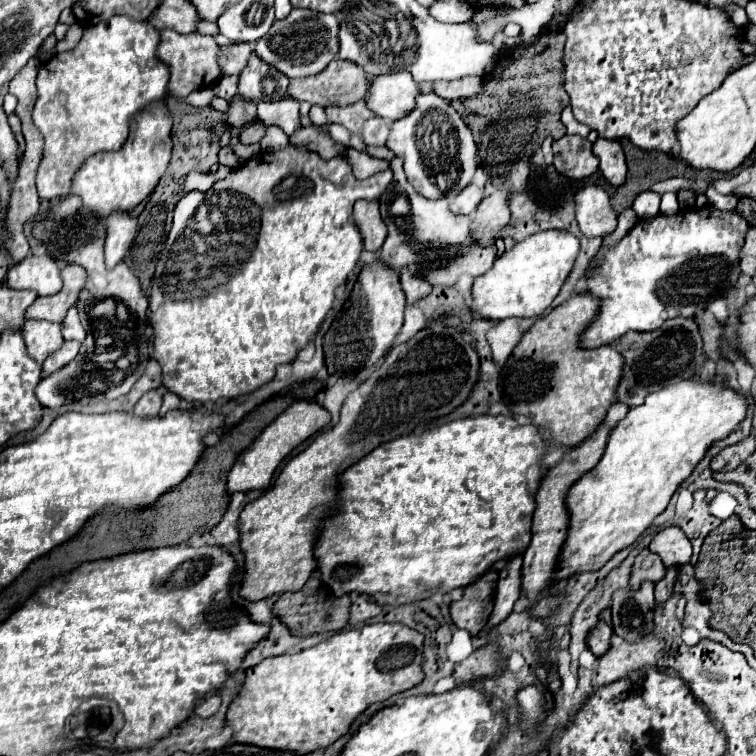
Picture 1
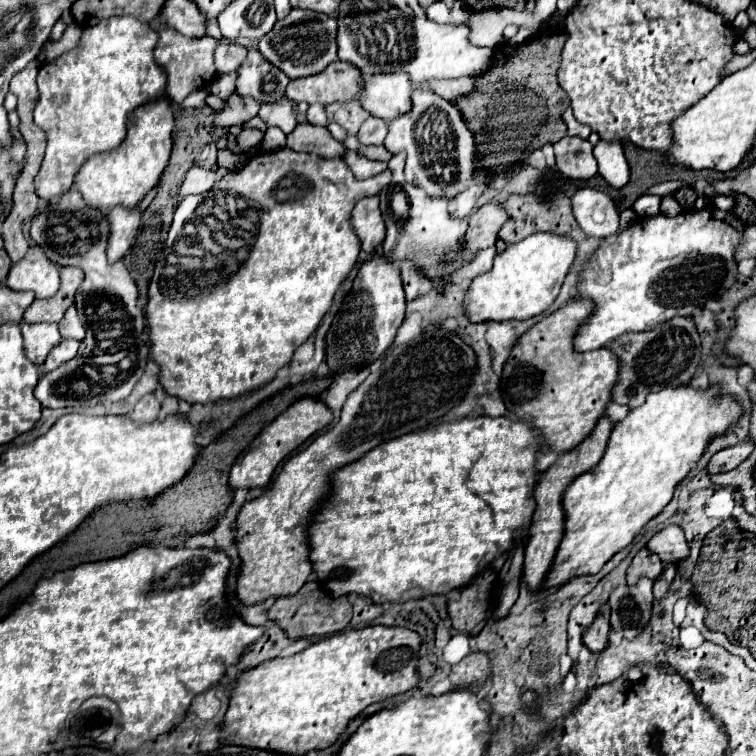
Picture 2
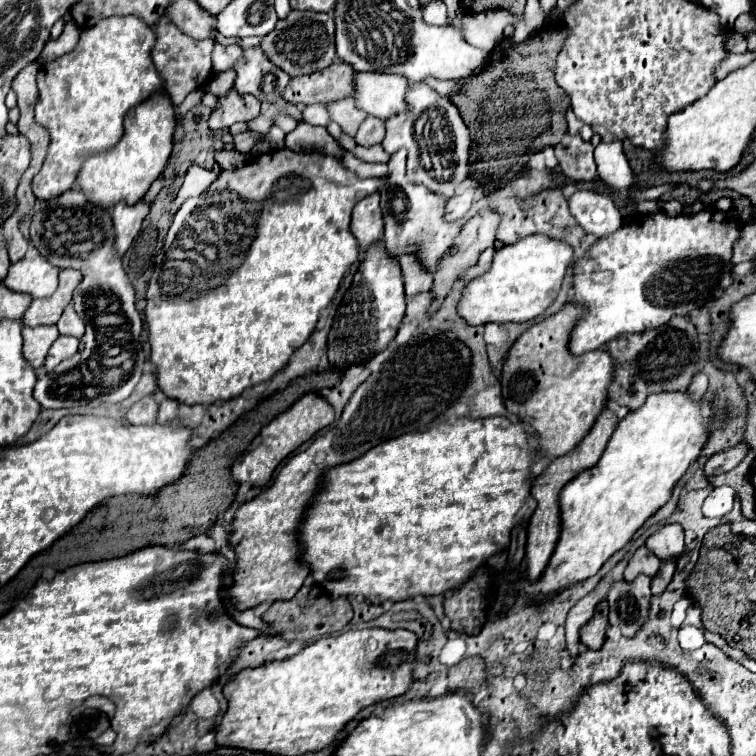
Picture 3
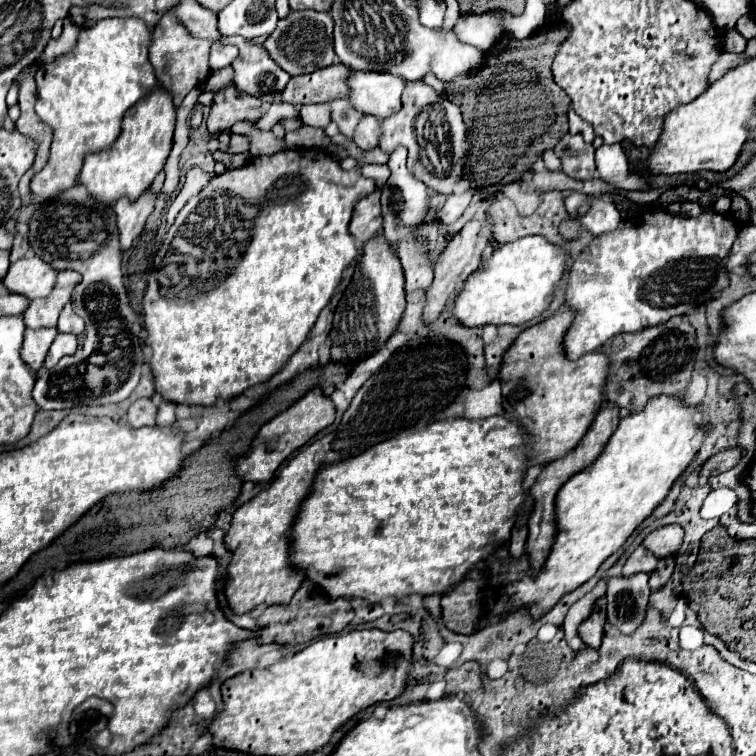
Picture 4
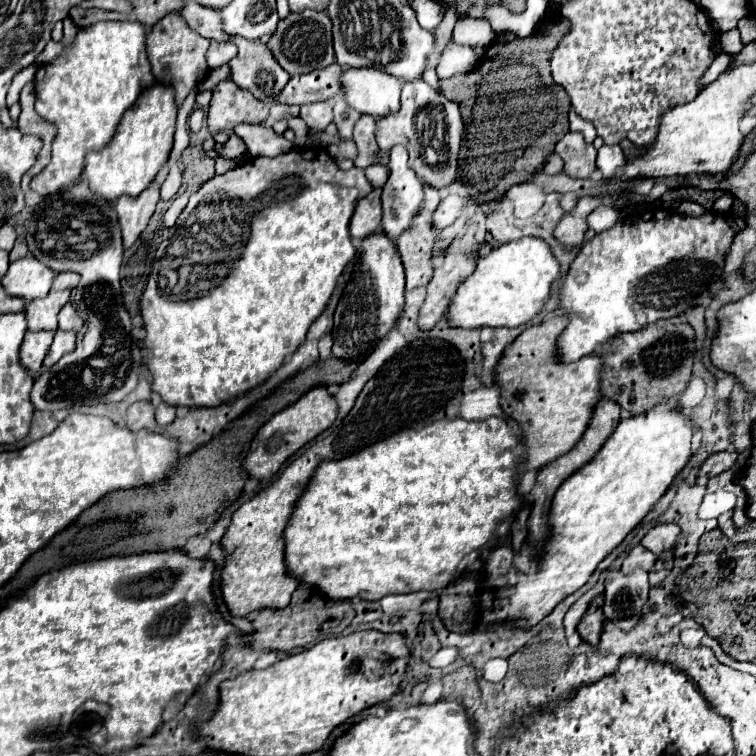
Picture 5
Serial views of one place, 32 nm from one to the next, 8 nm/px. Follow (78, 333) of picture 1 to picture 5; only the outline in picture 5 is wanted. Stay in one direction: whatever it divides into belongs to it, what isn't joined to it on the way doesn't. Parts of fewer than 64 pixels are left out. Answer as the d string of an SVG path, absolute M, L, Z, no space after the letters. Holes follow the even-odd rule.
M66 304L60 314L58 314L58 330L66 330L66 332L78 332L84 326L82 318L78 316L78 312L72 308L72 304Z

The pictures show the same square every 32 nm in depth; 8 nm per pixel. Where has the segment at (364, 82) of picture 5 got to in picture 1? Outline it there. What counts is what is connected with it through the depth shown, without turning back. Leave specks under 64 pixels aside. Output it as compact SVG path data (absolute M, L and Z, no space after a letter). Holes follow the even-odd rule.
M394 72L372 78L372 86L364 100L376 116L394 122L412 112L420 92L420 84L412 80L410 72Z

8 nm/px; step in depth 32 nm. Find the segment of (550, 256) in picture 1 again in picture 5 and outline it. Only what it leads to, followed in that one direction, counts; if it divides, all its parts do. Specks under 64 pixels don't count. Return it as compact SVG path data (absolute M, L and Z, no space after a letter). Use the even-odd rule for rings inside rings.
M520 238L496 246L486 258L478 260L472 276L468 276L452 304L448 306L450 324L458 328L484 328L484 326L520 326L542 312L550 300L552 282L560 278L560 262L544 240Z

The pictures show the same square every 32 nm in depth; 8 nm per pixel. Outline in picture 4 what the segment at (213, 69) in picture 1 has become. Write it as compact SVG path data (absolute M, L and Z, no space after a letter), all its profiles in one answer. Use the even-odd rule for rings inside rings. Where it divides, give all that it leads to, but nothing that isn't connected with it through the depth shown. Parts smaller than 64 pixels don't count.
M168 12L152 30L152 46L150 46L150 62L156 70L156 76L162 84L162 88L166 88L172 94L174 106L180 106L184 96L192 90L192 88L200 88L202 84L206 84L206 80L210 78L210 64L208 64L208 56L210 56L210 40L200 40L200 38L192 38L186 28Z

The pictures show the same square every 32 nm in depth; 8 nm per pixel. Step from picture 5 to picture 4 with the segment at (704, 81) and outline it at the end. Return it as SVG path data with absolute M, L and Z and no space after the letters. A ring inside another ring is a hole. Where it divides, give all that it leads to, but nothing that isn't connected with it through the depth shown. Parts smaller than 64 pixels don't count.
M723 52L722 56L718 59L716 64L712 66L708 79L710 82L714 82L724 76L728 71L734 69L740 65L747 63L743 54L735 54L729 52Z

